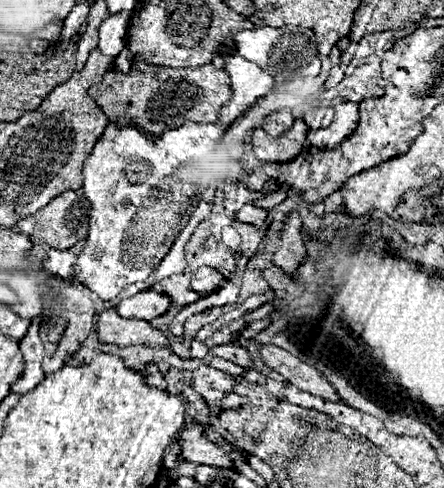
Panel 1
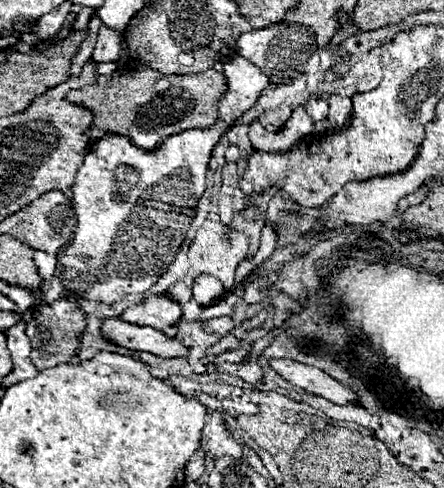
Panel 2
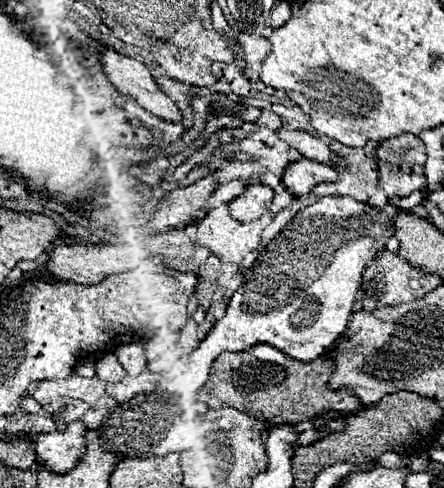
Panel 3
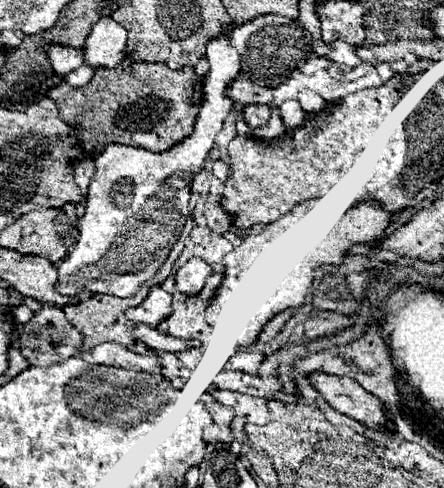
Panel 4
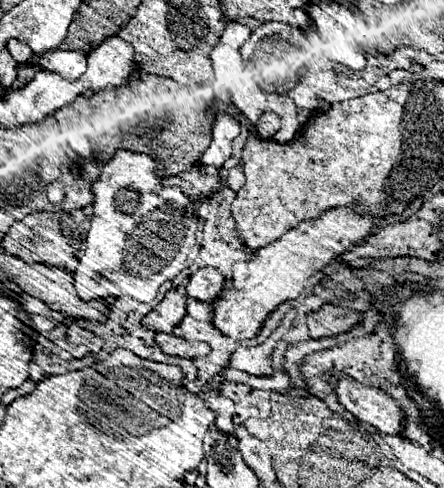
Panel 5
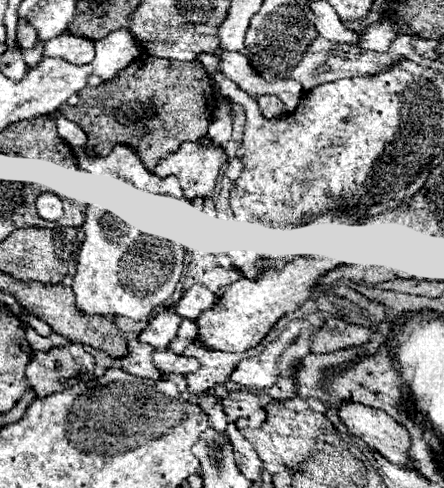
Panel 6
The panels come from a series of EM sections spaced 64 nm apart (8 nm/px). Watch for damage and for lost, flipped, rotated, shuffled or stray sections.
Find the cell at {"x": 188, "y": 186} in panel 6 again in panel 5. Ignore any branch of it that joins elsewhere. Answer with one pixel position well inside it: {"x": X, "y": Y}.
{"x": 199, "y": 181}

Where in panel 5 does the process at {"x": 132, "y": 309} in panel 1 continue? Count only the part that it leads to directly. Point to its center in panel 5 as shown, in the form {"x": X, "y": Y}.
{"x": 170, "y": 313}

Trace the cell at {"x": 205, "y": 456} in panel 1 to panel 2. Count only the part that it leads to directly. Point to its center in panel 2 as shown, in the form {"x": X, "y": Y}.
{"x": 216, "y": 444}

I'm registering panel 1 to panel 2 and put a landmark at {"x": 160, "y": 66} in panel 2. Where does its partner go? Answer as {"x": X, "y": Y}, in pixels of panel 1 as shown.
{"x": 157, "y": 61}

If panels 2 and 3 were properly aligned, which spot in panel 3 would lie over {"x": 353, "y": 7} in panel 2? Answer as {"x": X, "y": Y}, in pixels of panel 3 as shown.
{"x": 43, "y": 466}

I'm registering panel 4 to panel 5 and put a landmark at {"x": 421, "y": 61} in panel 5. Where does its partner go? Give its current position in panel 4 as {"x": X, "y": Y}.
{"x": 412, "y": 60}

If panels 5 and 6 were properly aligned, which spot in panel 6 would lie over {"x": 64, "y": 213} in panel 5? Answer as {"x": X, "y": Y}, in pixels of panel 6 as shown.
{"x": 57, "y": 226}

